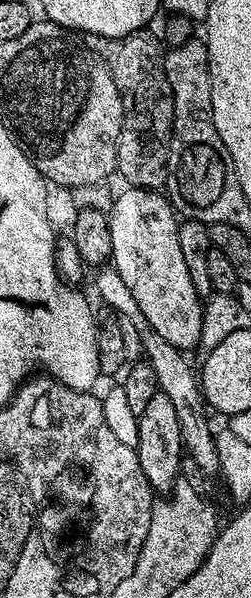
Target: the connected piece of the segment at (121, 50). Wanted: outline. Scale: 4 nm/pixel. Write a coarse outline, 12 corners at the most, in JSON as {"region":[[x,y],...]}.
{"region":[[156,33],[93,36],[125,102],[116,173],[160,191],[173,97]]}

